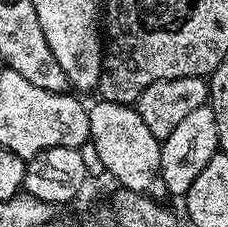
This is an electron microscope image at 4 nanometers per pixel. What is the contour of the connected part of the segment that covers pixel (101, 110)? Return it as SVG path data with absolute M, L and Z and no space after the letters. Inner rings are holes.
M103 99L88 107L90 120L90 143L97 149L104 173L117 182L122 189L139 192L156 200L164 199L168 193L161 176L162 143L152 125L130 105L109 102Z

